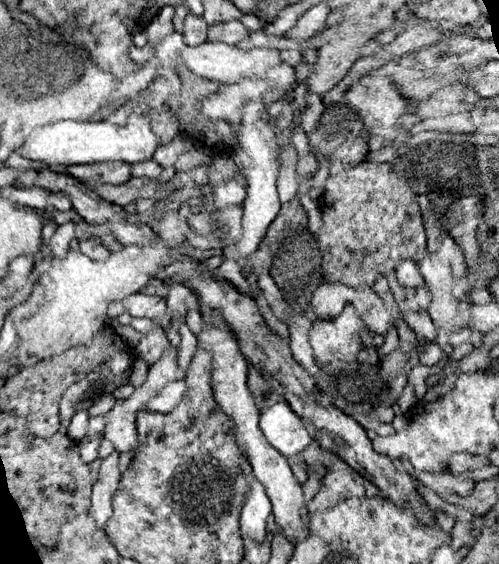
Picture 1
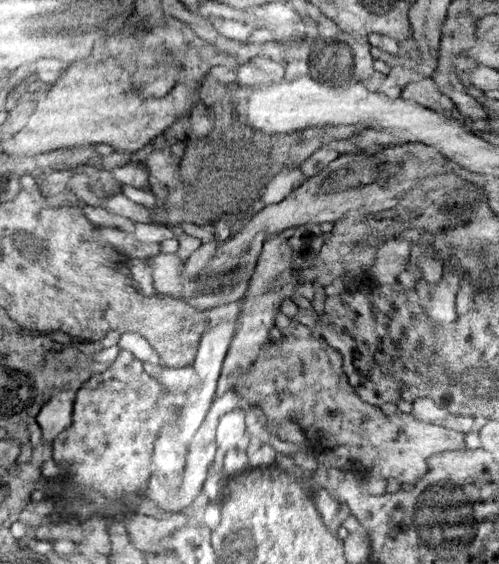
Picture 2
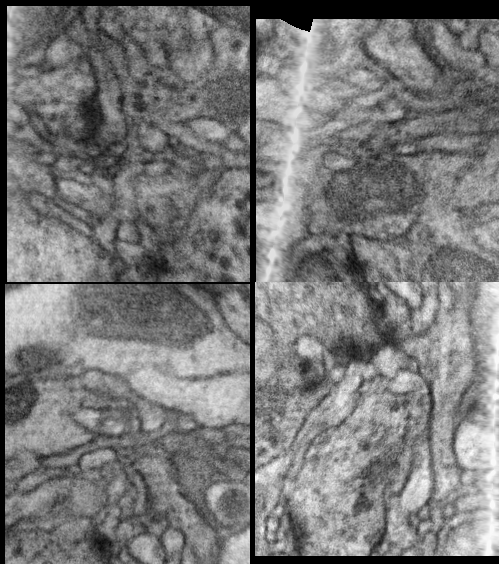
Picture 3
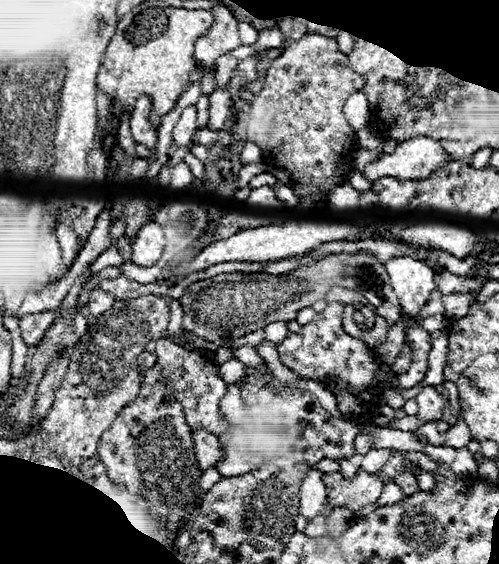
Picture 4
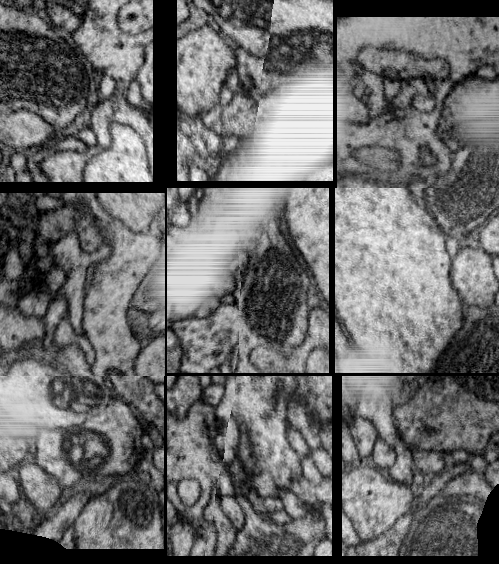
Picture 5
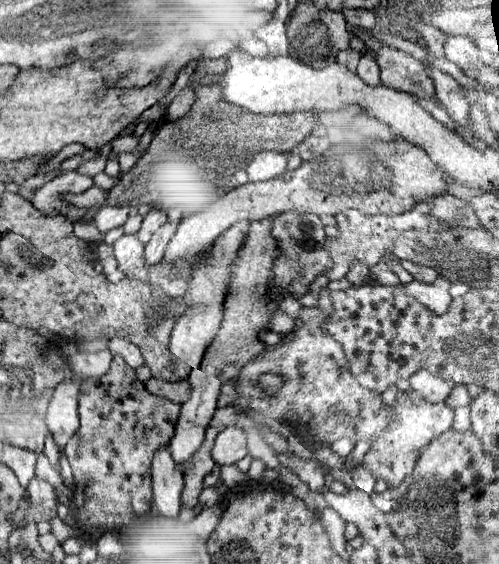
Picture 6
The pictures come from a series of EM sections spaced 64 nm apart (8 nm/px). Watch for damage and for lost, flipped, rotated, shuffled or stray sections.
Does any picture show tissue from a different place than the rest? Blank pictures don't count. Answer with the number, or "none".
5

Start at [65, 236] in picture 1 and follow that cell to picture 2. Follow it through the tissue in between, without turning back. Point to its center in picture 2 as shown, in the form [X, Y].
[135, 175]

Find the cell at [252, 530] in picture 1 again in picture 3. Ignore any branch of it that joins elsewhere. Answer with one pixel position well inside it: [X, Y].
[416, 494]

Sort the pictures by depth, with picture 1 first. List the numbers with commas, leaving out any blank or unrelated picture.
1, 3, 4, 6, 2

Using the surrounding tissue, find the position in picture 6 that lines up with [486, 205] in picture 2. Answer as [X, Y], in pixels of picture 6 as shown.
[476, 222]

